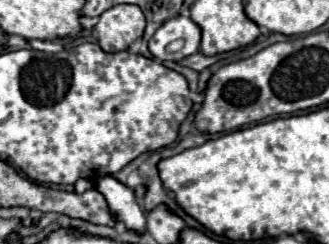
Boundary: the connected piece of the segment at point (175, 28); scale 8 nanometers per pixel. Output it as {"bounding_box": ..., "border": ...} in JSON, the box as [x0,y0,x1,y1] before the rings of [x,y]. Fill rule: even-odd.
{"bounding_box":[148,17,200,61],"border":[[[174,17],[154,33],[148,47],[160,61],[182,61],[198,51],[200,27],[190,17]]]}

